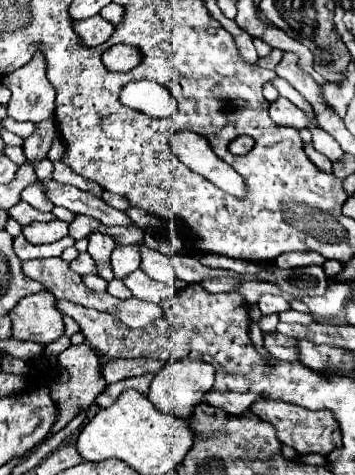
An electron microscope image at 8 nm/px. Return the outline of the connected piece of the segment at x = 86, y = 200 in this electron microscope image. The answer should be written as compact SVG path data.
M53 179L41 181L41 183L45 185L45 195L53 205L65 207L73 213L95 217L103 225L131 225L129 217L123 211L109 207L101 197L95 197L87 191L81 191L77 187L71 187Z

